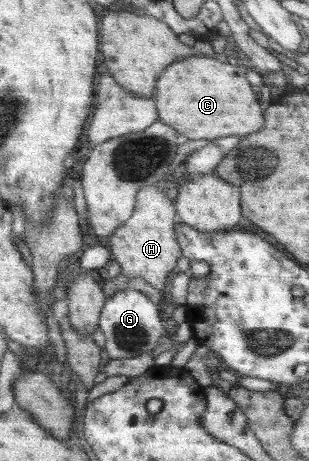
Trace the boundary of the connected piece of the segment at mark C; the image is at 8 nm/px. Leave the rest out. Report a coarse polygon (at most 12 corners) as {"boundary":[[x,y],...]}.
{"boundary":[[194,54],[158,77],[185,140],[266,126],[244,67]]}

